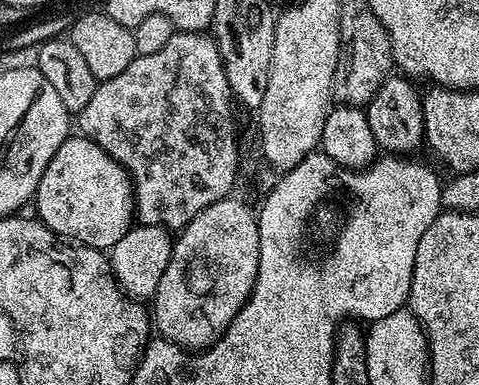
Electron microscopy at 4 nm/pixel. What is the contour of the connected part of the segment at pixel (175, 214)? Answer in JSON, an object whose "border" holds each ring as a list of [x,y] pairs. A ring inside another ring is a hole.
{"border":[[[181,30],[173,36],[169,36],[169,44],[165,48],[160,48],[158,52],[148,54],[136,54],[135,59],[117,76],[109,80],[99,82],[93,92],[93,100],[85,104],[83,110],[78,111],[77,126],[81,129],[82,137],[93,140],[103,149],[117,164],[121,164],[131,175],[131,184],[135,188],[135,218],[145,226],[166,226],[172,232],[178,232],[197,216],[209,204],[217,204],[217,200],[228,197],[231,190],[239,182],[239,143],[241,134],[235,131],[235,106],[231,103],[232,79],[228,78],[223,67],[223,57],[219,51],[219,46],[215,43],[214,37],[207,32],[196,32],[193,30]]]}

